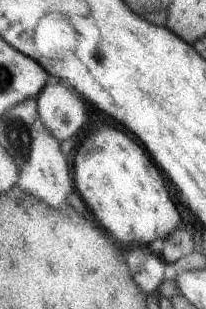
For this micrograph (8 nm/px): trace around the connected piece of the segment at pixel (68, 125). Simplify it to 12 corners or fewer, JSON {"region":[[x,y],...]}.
{"region":[[52,78],[35,98],[56,140],[87,129],[89,103]]}

